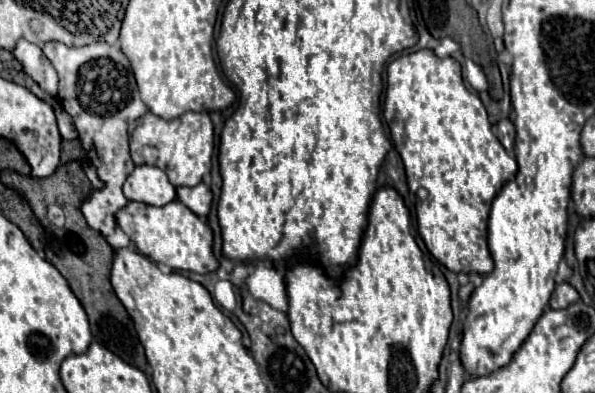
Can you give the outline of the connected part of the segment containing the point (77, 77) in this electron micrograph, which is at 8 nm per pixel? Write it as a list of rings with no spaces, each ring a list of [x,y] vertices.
[[[46,42],[42,52],[60,76],[58,100],[62,108],[72,116],[82,148],[88,160],[96,166],[98,178],[104,182],[102,188],[94,188],[90,192],[80,210],[90,228],[102,232],[104,236],[110,236],[118,228],[118,210],[128,204],[126,196],[122,194],[122,184],[134,170],[134,162],[128,152],[128,122],[146,114],[148,108],[140,100],[130,62],[120,46],[96,42],[76,48],[62,42]]]

